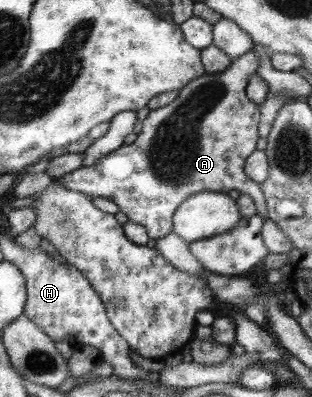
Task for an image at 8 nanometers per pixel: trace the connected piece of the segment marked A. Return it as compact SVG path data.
M250 49L244 54L241 54L233 59L231 61L231 65L228 66L226 70L223 70L220 73L212 74L205 72L198 78L192 79L187 85L184 85L183 88L177 92L177 95L170 104L156 110L148 111L145 119L142 121L141 133L136 136L136 139L132 142L132 144L123 144L120 148L114 150L114 152L105 154L105 156L99 161L94 161L93 165L82 165L80 168L77 168L76 170L56 179L59 179L59 182L61 182L61 185L64 188L73 190L74 192L79 192L84 196L90 196L93 200L97 196L109 198L114 204L116 204L118 210L126 215L128 221L143 226L147 230L148 238L153 239L162 238L171 232L171 229L173 228L171 218L174 216L175 210L180 204L186 201L191 194L199 193L200 191L222 191L227 193L229 190L237 190L242 194L248 194L248 196L250 196L253 200L257 216L259 216L261 220L267 220L267 202L265 201L265 196L261 190L261 186L252 182L252 180L250 180L243 171L244 159L254 152L256 140L258 140L257 129L259 123L259 109L246 95L249 78L251 78L253 74L257 74L257 70L259 70L259 56L254 49Z

